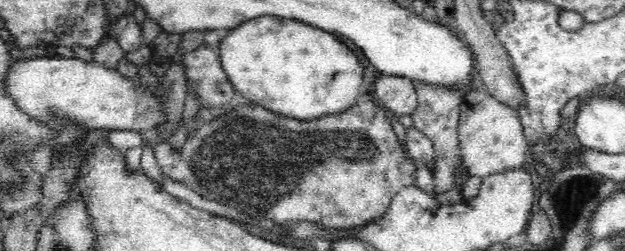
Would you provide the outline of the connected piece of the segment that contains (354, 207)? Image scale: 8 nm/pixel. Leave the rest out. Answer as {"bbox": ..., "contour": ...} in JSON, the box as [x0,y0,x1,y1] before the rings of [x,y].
{"bbox":[153,94,416,229],"contour":[[[368,94],[360,95],[346,111],[324,115],[312,120],[296,120],[270,111],[261,105],[249,103],[247,106],[237,106],[230,108],[220,118],[200,127],[192,136],[186,137],[185,144],[180,153],[174,153],[170,144],[162,142],[153,145],[153,152],[157,159],[157,164],[161,167],[163,176],[168,176],[174,181],[185,183],[192,191],[201,194],[206,200],[214,200],[224,207],[233,207],[253,220],[269,219],[276,223],[288,223],[288,221],[309,221],[319,223],[326,227],[337,227],[337,229],[354,228],[366,224],[370,219],[380,219],[384,211],[388,211],[388,206],[392,206],[394,199],[404,191],[405,187],[416,183],[416,161],[404,152],[404,144],[398,139],[398,135],[392,129],[391,120],[386,117],[382,105],[374,103]]]}

